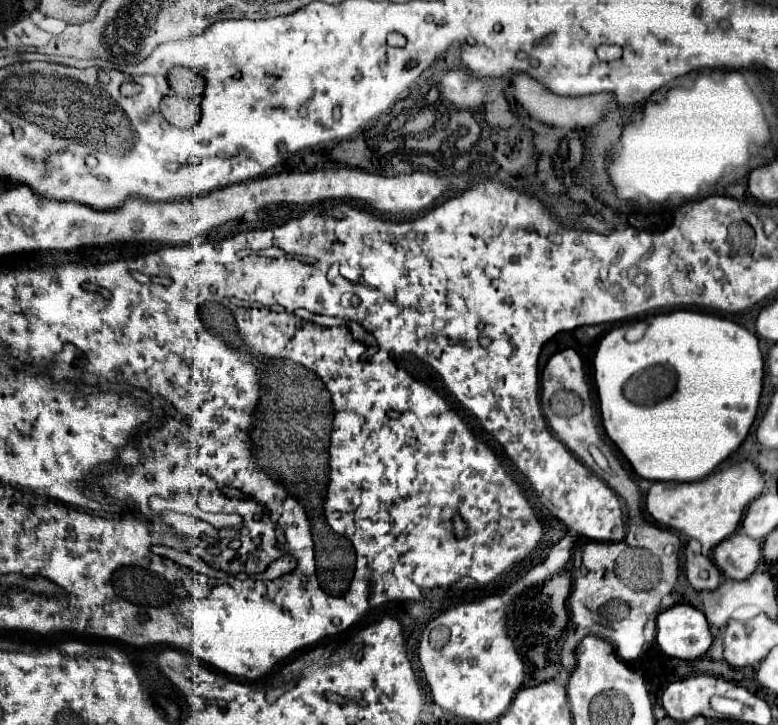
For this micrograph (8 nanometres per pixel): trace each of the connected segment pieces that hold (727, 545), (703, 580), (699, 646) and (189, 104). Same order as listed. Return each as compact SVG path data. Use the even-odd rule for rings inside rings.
M739 531L715 547L713 561L725 577L747 579L761 561L761 541Z
M691 539L685 547L685 575L691 587L697 591L713 591L715 587L719 587L719 569L707 557L701 555L701 547L695 539Z
M673 605L657 617L657 643L669 657L693 661L709 651L713 637L699 609Z
M167 95L161 101L161 113L163 117L177 127L189 129L201 119L201 109L193 99L179 97L179 95Z

